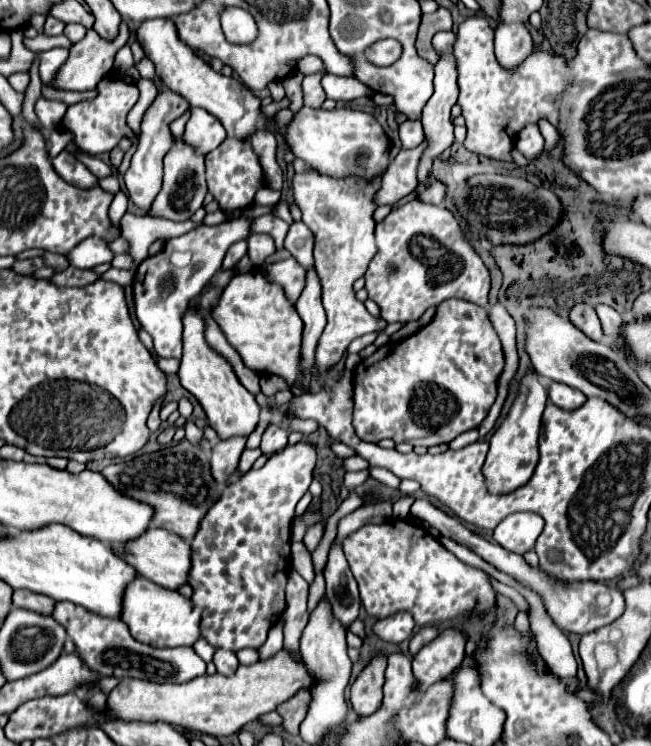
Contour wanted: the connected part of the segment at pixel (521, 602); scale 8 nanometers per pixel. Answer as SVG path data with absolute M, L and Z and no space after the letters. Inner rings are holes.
M494 582L496 592L504 594L514 600L518 610L528 610L530 604L530 628L536 634L536 642L540 648L542 658L546 660L548 668L556 672L562 678L576 678L578 672L578 662L572 650L572 644L568 636L554 624L554 620L546 612L546 604L540 598L538 592L532 592L532 588L522 588L522 598L514 588Z

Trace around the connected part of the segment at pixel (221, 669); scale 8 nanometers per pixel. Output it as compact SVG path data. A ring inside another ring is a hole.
M224 648L216 650L216 654L214 654L214 664L216 664L218 674L224 674L224 676L236 672L236 668L240 666L236 654L234 654L234 652L228 652L228 650L224 650Z

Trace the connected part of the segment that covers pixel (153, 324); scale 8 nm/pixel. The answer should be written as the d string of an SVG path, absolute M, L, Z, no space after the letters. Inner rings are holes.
M232 218L218 226L200 226L188 234L172 238L164 244L162 252L156 256L148 256L138 268L134 276L134 304L136 304L136 318L142 328L154 338L154 350L162 358L176 358L182 356L182 314L188 308L188 302L196 298L204 284L220 270L222 258L230 244L244 240L250 236L250 220L246 218ZM174 252L190 252L192 260L188 266L178 268L172 264L170 256Z

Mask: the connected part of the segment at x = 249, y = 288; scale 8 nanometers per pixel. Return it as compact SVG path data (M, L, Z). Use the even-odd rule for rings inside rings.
M254 268L248 274L236 274L224 288L220 302L212 310L212 318L222 328L226 340L240 352L244 364L260 374L276 374L292 386L298 378L302 320L296 308L286 300L284 290L272 284Z

